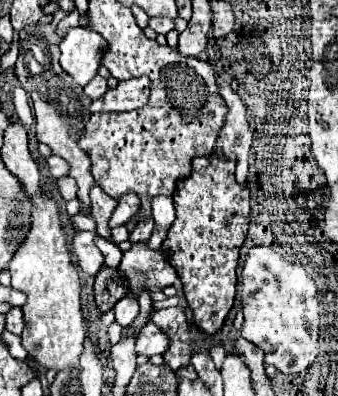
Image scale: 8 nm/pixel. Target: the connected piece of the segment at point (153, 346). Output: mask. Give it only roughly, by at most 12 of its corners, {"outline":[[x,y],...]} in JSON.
{"outline":[[149,321],[135,349],[147,357],[163,355],[169,337]]}

